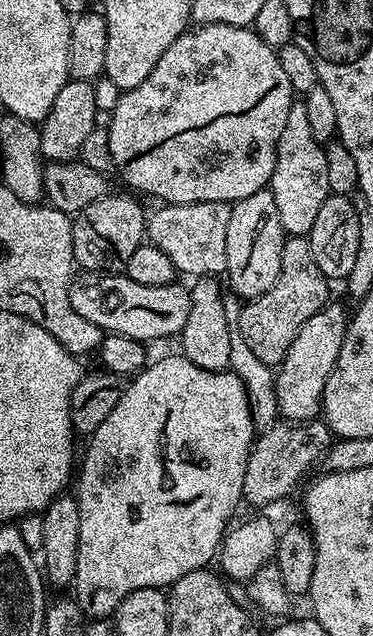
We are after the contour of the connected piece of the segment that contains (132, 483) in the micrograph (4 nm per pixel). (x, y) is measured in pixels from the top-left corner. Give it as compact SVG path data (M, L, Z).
M183 354L168 355L165 359L149 362L132 383L123 388L118 405L110 409L110 417L98 425L98 429L87 440L84 460L78 463L78 478L75 480L74 494L80 510L80 532L78 533L78 561L74 580L74 598L80 610L89 620L104 619L113 614L117 605L134 589L159 587L167 589L178 577L191 571L207 568L208 563L217 558L220 544L224 542L226 532L233 522L232 514L236 506L241 506L244 498L244 478L248 468L248 454L252 452L254 428L251 419L251 407L248 404L247 391L242 381L231 370L211 371L194 365L194 361L185 359Z

